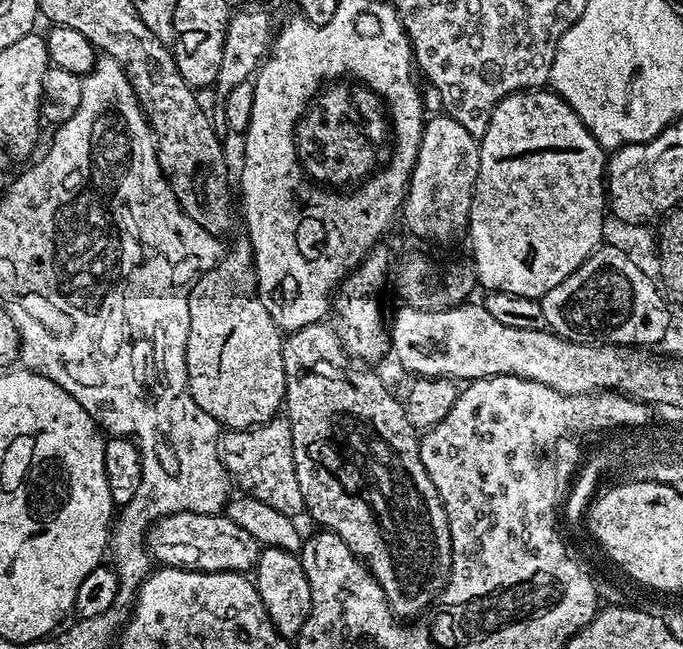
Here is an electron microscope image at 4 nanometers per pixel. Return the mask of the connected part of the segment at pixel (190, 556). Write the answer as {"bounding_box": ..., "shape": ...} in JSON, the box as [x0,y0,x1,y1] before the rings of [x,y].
{"bounding_box":[146,512,262,574],"shape":[[[175,512],[152,523],[146,533],[146,547],[159,565],[193,572],[239,572],[248,574],[256,567],[262,545],[225,514]]]}

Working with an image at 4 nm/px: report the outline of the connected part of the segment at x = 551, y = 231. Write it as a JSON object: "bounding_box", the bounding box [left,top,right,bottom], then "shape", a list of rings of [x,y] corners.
{"bounding_box":[466,90,606,300],"shape":[[[525,90],[512,92],[492,111],[490,126],[486,126],[486,134],[479,137],[480,169],[476,186],[473,190],[472,208],[469,211],[466,236],[472,239],[471,263],[476,269],[476,278],[481,289],[488,292],[505,292],[518,294],[522,298],[539,300],[558,282],[562,282],[570,274],[574,274],[586,262],[586,258],[595,248],[600,247],[604,236],[604,212],[606,216],[606,152],[599,142],[592,137],[590,130],[574,114],[571,106],[551,90]]]}

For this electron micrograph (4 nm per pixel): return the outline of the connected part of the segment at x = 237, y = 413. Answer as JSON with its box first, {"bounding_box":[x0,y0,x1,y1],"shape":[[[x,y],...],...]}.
{"bounding_box":[186,234,284,430],"shape":[[[240,234],[229,248],[227,245],[220,261],[198,277],[188,291],[188,305],[190,334],[186,338],[186,374],[194,402],[228,430],[251,430],[273,419],[284,404],[284,341],[282,329],[260,301],[256,289],[256,256],[247,235]]]}

